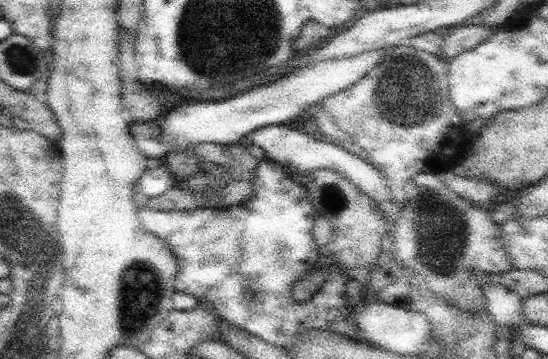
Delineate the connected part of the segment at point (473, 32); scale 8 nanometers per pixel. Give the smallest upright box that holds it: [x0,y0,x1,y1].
[441,22,496,61]

